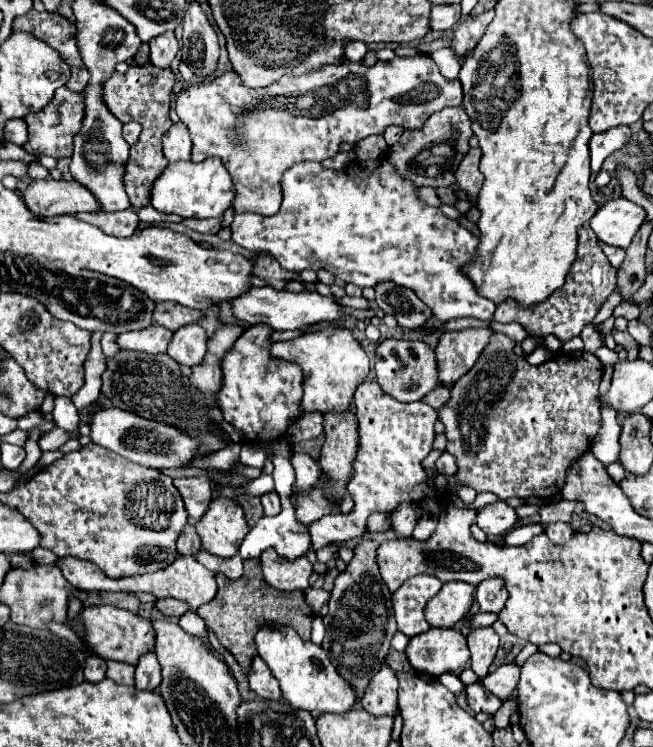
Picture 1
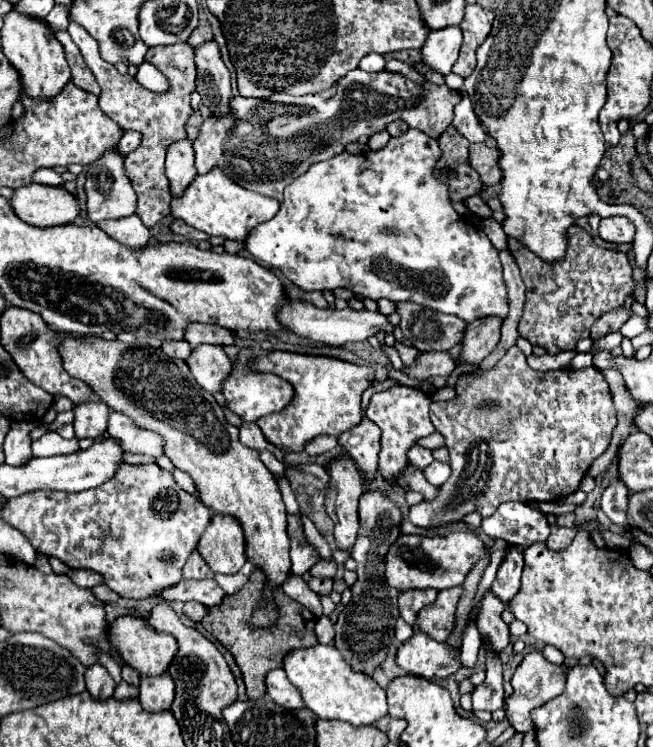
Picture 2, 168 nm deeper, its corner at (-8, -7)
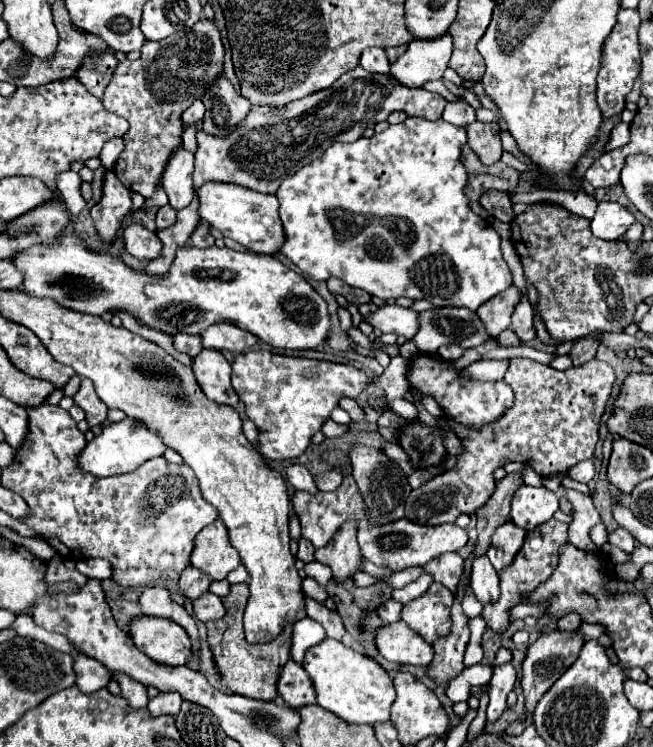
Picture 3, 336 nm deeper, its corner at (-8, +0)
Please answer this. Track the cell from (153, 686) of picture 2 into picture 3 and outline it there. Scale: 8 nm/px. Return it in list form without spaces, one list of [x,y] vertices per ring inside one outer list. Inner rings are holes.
[[[176,691],[158,693],[156,697],[152,697],[148,701],[148,711],[152,713],[152,717],[158,717],[158,715],[176,715],[180,711],[180,703],[182,703],[182,697]]]

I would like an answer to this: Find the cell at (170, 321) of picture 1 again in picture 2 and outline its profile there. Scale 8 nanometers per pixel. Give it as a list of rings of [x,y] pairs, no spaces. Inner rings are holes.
[[[188,324],[184,332],[184,340],[190,342],[194,348],[200,344],[214,344],[214,346],[232,346],[236,344],[234,332],[216,324]]]

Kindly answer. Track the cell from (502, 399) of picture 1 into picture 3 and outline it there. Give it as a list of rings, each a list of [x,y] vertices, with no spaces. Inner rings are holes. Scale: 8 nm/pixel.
[[[514,357],[508,361],[510,365],[504,375],[504,381],[512,387],[516,395],[514,405],[500,417],[500,421],[494,421],[482,427],[468,427],[468,425],[454,421],[448,413],[442,415],[444,421],[454,431],[454,435],[460,439],[462,449],[456,455],[456,465],[452,469],[436,475],[434,479],[430,479],[428,483],[424,483],[422,487],[414,489],[408,495],[406,519],[420,523],[420,525],[442,525],[442,523],[454,523],[460,513],[468,513],[468,515],[476,513],[488,503],[488,499],[492,497],[496,489],[494,471],[512,461],[528,463],[540,477],[550,477],[556,473],[568,473],[576,463],[588,461],[594,457],[594,449],[600,439],[598,435],[600,421],[602,421],[602,415],[606,411],[606,405],[608,405],[608,399],[612,395],[612,387],[616,381],[614,369],[608,363],[598,361],[598,359],[592,359],[580,367],[572,367],[566,371],[552,369],[550,365],[542,365],[526,357]]]

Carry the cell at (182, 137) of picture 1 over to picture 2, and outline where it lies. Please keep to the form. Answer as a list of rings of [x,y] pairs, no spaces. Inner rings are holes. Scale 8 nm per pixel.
[[[180,140],[168,148],[166,154],[166,178],[170,182],[170,192],[172,198],[180,196],[188,184],[196,178],[196,168],[194,168],[194,148],[192,142]]]

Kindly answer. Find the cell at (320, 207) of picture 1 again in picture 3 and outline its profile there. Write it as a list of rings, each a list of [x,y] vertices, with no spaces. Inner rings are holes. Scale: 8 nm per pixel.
[[[408,117],[404,123],[390,125],[386,131],[376,133],[370,139],[360,137],[354,143],[330,145],[330,149],[326,149],[320,159],[312,161],[310,165],[304,165],[304,169],[288,177],[276,193],[280,199],[280,213],[282,213],[280,219],[284,227],[284,245],[280,247],[280,253],[286,255],[302,273],[306,273],[308,277],[316,281],[328,281],[330,277],[338,277],[350,287],[364,289],[370,295],[384,301],[390,301],[396,297],[408,297],[414,301],[426,299],[436,307],[466,307],[466,309],[476,311],[482,303],[486,303],[488,299],[506,291],[512,285],[512,273],[500,253],[500,235],[494,231],[494,227],[488,221],[474,215],[468,207],[468,199],[464,195],[464,185],[466,185],[468,175],[466,175],[464,165],[460,163],[460,147],[464,143],[466,143],[464,127],[456,127],[452,123],[446,123],[444,119],[424,121],[418,117]]]

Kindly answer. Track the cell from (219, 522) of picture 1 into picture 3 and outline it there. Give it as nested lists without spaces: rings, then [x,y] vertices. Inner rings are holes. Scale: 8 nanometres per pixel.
[[[220,519],[198,533],[190,561],[208,573],[210,579],[226,579],[228,573],[240,565],[240,555],[232,547],[228,529]]]

